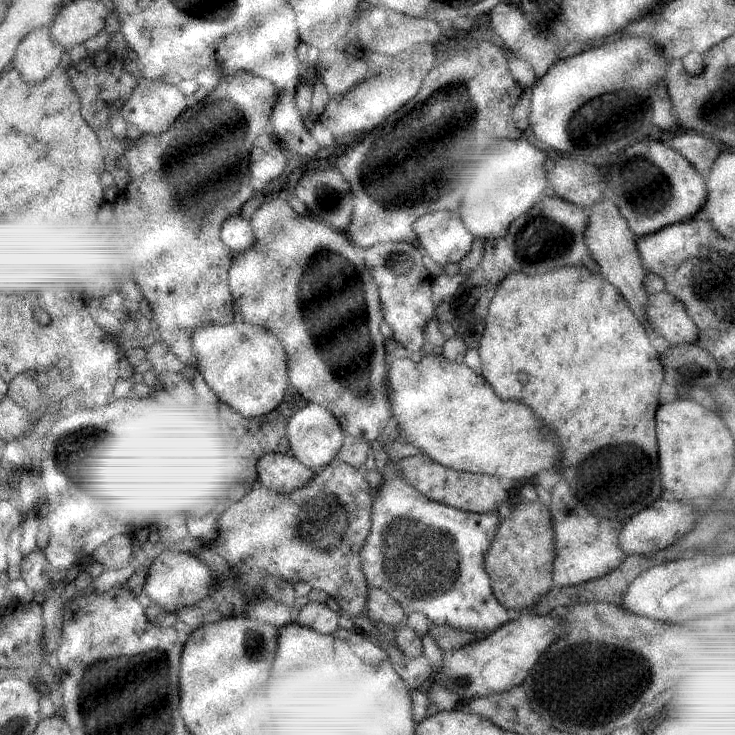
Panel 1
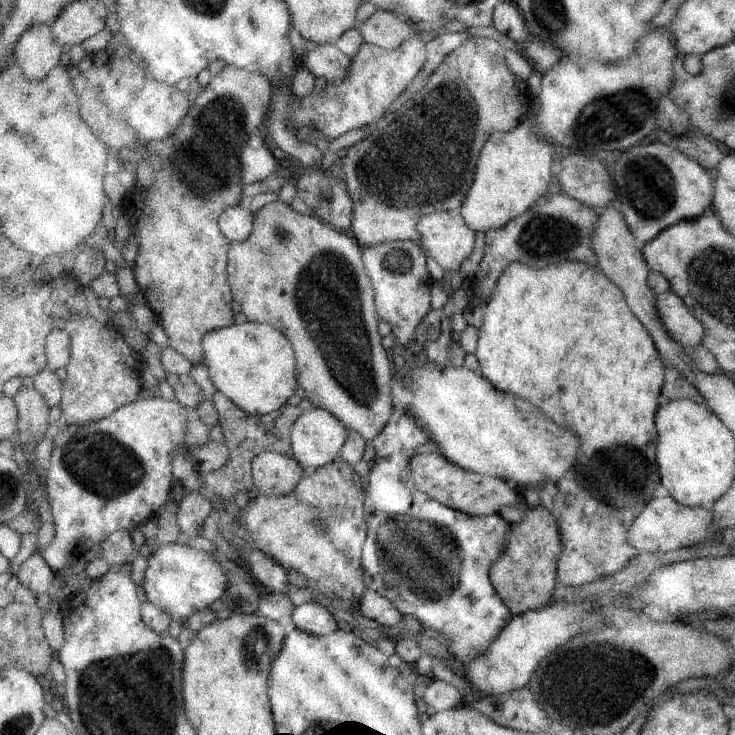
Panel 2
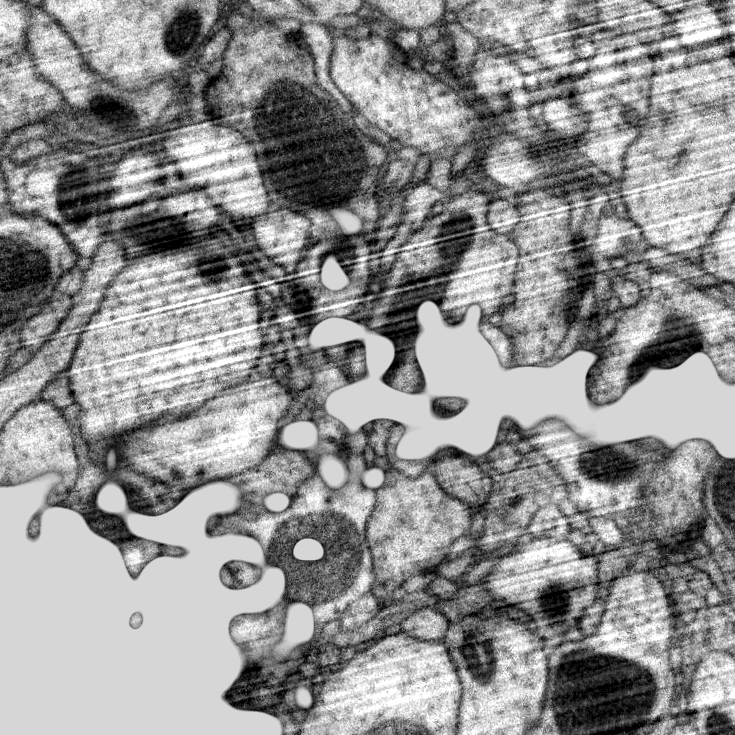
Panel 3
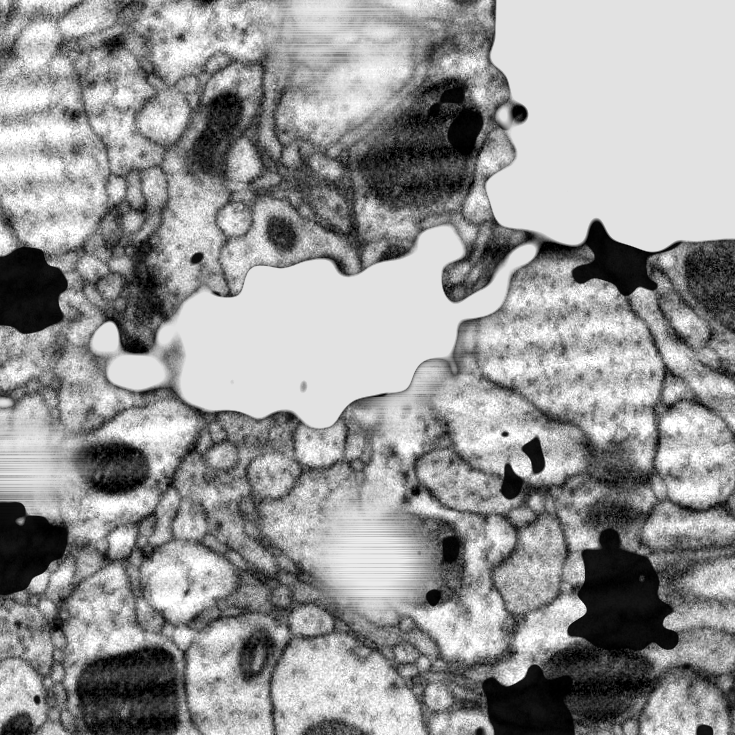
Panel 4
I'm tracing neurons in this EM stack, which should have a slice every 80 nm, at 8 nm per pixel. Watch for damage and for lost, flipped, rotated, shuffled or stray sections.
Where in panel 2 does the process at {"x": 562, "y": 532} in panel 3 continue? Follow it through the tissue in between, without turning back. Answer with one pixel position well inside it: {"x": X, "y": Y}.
{"x": 195, "y": 508}

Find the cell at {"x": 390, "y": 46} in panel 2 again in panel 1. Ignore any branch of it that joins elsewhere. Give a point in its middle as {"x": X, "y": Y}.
{"x": 385, "y": 31}

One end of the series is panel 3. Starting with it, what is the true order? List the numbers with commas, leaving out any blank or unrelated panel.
3, 4, 2, 1

